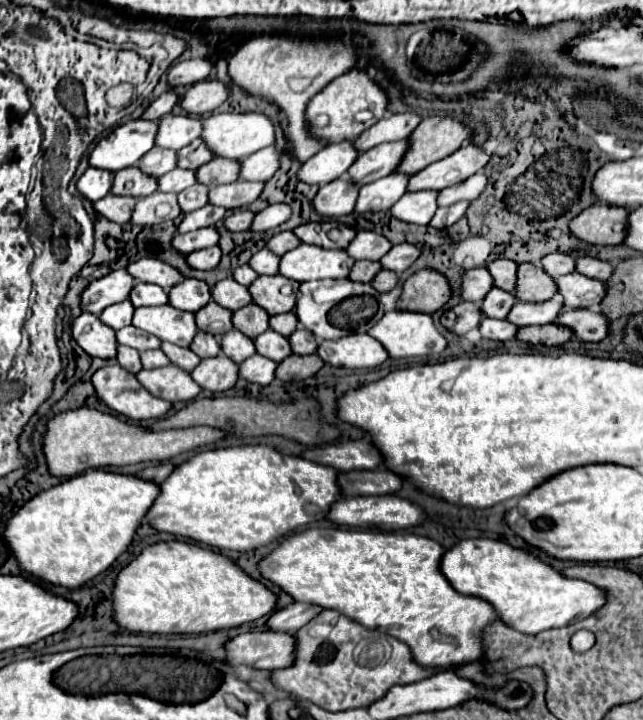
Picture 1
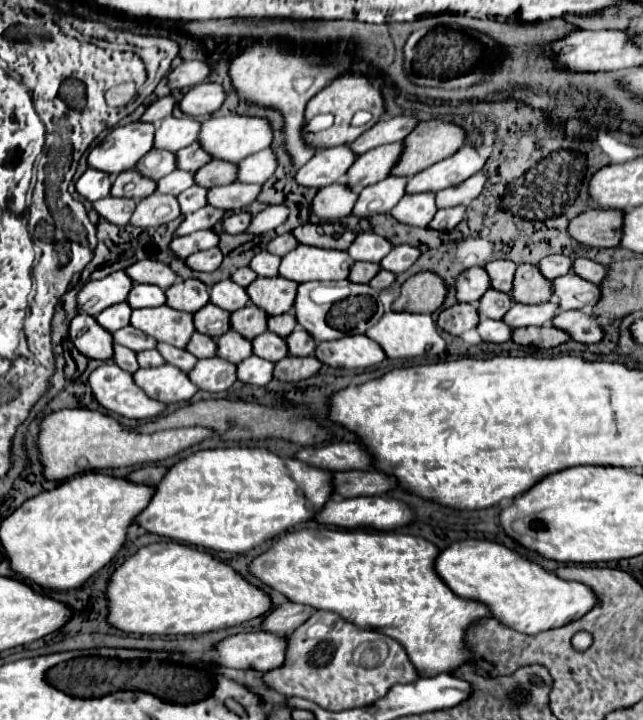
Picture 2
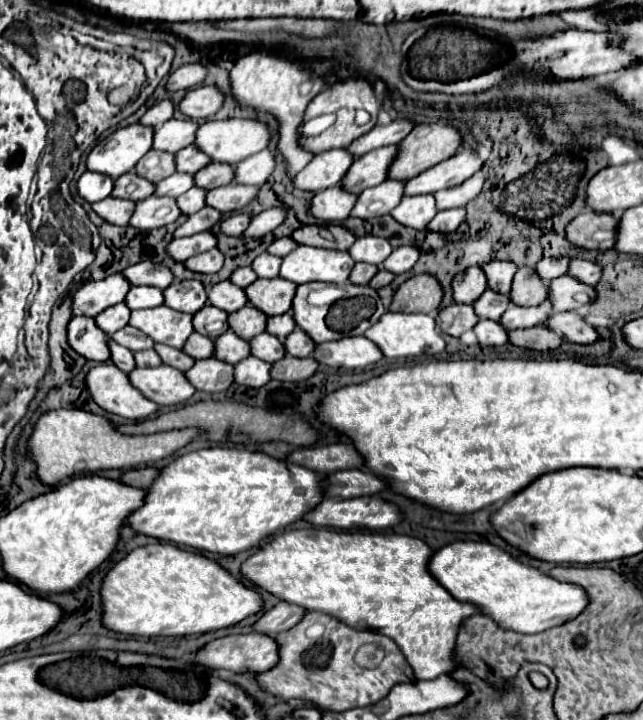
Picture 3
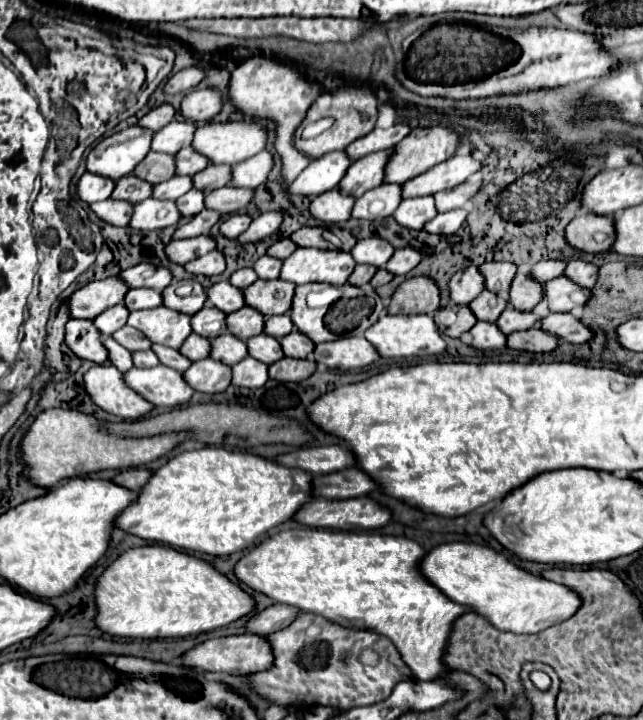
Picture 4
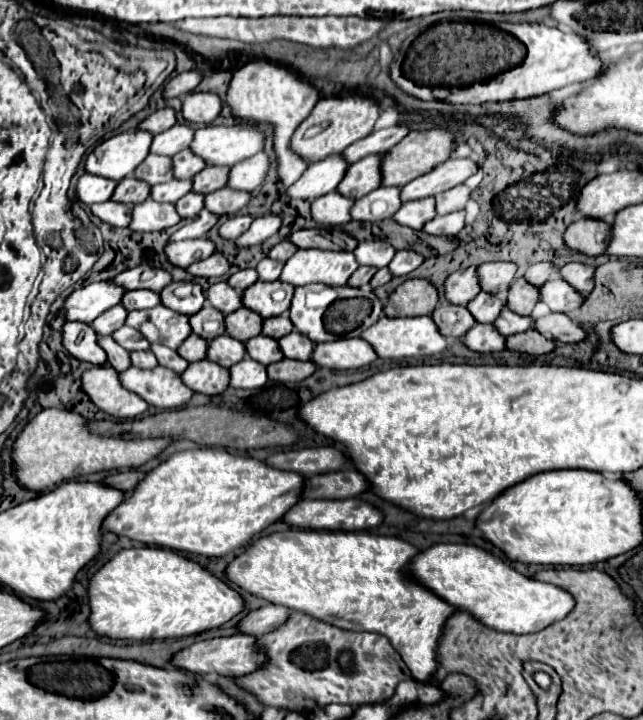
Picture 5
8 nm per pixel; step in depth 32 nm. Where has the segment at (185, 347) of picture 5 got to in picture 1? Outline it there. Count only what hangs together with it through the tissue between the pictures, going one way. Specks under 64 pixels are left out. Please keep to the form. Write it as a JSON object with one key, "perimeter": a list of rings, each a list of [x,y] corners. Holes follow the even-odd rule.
{"perimeter":[[[198,332],[196,334],[196,340],[192,340],[192,346],[190,346],[198,356],[202,358],[210,358],[210,356],[218,356],[222,346],[220,346],[220,340],[208,332]]]}

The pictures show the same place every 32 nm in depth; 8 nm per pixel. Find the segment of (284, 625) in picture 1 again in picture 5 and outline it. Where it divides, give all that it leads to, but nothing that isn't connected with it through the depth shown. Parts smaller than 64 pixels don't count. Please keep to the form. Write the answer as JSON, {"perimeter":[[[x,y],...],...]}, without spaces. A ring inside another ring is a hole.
{"perimeter":[[[268,604],[260,610],[250,612],[242,622],[240,622],[240,632],[242,634],[250,634],[254,632],[256,636],[264,636],[268,632],[272,632],[274,628],[280,628],[288,616],[292,614],[290,608],[286,606],[278,606],[278,604]]]}

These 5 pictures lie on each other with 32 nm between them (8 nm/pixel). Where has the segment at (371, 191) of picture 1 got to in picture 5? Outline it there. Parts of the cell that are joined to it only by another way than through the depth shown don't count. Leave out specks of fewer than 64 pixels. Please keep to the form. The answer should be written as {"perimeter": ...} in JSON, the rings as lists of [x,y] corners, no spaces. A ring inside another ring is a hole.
{"perimeter":[[[380,186],[374,192],[368,192],[352,206],[352,220],[358,222],[378,222],[392,218],[396,208],[400,208],[400,188],[398,186]]]}

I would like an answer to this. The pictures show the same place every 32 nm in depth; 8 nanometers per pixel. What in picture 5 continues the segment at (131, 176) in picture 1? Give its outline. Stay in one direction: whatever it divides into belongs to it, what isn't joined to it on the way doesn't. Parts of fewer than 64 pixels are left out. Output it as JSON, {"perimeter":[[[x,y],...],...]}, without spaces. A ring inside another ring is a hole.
{"perimeter":[[[128,176],[128,178],[120,180],[120,184],[116,184],[112,200],[124,202],[124,204],[140,204],[148,196],[150,196],[150,186],[144,180]]]}

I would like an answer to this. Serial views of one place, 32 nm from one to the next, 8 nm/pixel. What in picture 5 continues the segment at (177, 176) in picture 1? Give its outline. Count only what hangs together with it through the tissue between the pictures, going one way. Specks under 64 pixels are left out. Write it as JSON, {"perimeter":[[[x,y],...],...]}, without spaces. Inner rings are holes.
{"perimeter":[[[172,178],[170,182],[164,182],[164,184],[156,184],[152,186],[152,198],[154,200],[160,200],[160,202],[176,202],[180,200],[180,196],[188,194],[192,190],[192,180],[184,178]]]}

